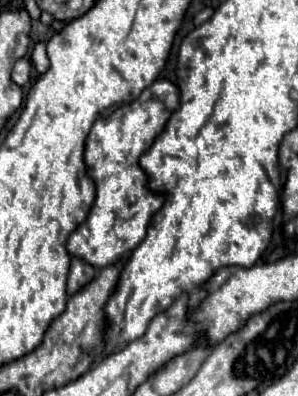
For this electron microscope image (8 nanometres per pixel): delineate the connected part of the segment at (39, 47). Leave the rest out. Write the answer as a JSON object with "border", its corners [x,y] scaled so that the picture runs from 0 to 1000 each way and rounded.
{"border":[[[144,106],[117,111],[107,136],[104,154],[128,184],[144,184],[164,172],[164,149],[154,134],[154,114]]]}

